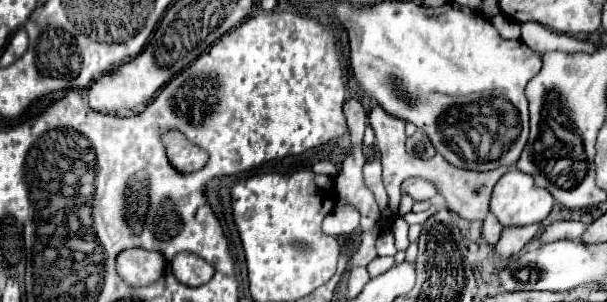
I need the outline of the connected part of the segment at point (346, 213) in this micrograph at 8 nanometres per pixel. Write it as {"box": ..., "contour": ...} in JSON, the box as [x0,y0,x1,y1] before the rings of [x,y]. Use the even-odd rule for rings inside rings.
{"box":[323,204,359,236],"contour":[[[337,204],[333,212],[323,220],[323,232],[329,236],[351,236],[359,232],[359,210],[351,204]]]}

